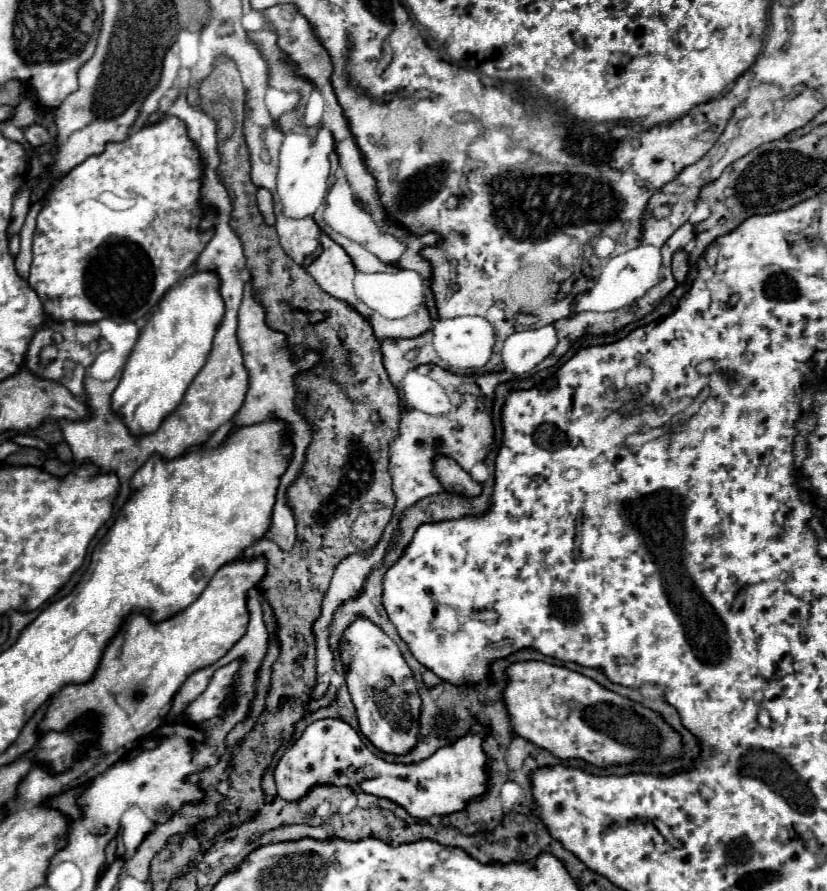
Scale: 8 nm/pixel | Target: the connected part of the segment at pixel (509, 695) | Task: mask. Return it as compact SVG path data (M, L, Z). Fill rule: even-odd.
M518 661L512 663L506 673L508 683L502 689L502 701L506 705L512 731L560 759L584 759L596 767L606 767L610 763L630 763L636 759L658 763L682 753L680 735L658 713L604 689L590 677L544 661Z

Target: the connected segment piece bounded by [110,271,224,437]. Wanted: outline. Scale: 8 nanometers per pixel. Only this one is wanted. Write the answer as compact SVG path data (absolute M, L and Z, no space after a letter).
M192 273L176 289L166 293L158 311L140 331L110 401L112 413L124 421L130 435L140 437L154 433L164 417L168 417L168 413L182 401L192 377L204 367L212 349L212 337L224 315L224 301L218 285L220 281L214 273Z

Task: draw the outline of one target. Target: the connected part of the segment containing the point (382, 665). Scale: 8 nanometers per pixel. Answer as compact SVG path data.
M366 617L354 619L342 633L340 659L346 671L346 685L356 707L360 731L386 753L406 753L416 745L416 717L420 695L408 663L396 643Z

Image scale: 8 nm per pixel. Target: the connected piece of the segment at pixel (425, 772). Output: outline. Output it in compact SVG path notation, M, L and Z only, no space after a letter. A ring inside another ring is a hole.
M320 719L304 729L274 767L278 795L286 801L300 801L308 795L312 785L360 787L364 793L386 797L402 805L416 819L448 815L464 809L464 801L484 793L484 751L476 733L480 733L480 729L472 729L472 737L464 737L464 741L456 741L456 745L438 749L432 757L420 763L404 765L384 761L368 751L348 723L340 719Z

